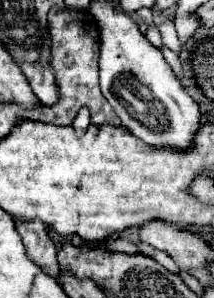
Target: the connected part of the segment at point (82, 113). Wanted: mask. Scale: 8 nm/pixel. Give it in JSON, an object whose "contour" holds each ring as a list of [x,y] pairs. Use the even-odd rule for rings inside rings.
{"contour":[[[80,109],[80,111],[78,111],[78,115],[76,115],[76,119],[74,119],[74,123],[72,123],[72,127],[74,127],[76,135],[78,135],[78,137],[82,137],[82,135],[86,133],[88,125],[90,125],[90,115],[88,115],[88,111],[86,111],[86,109]]]}

